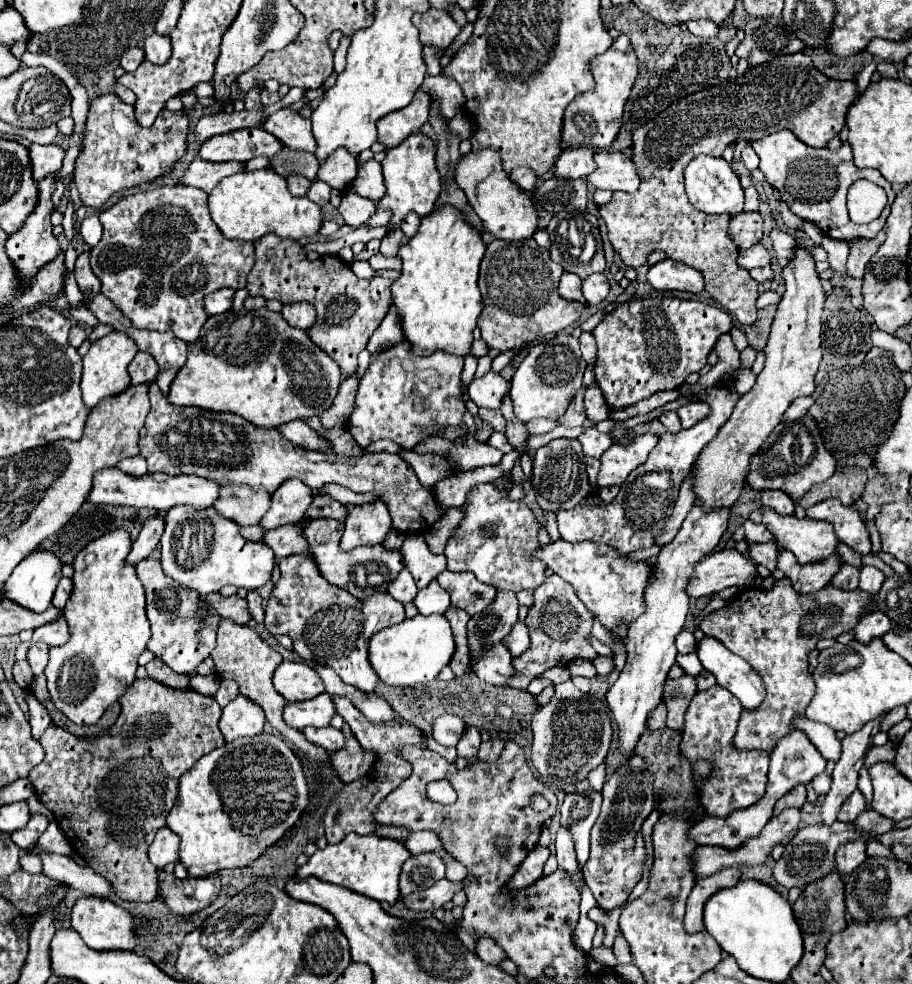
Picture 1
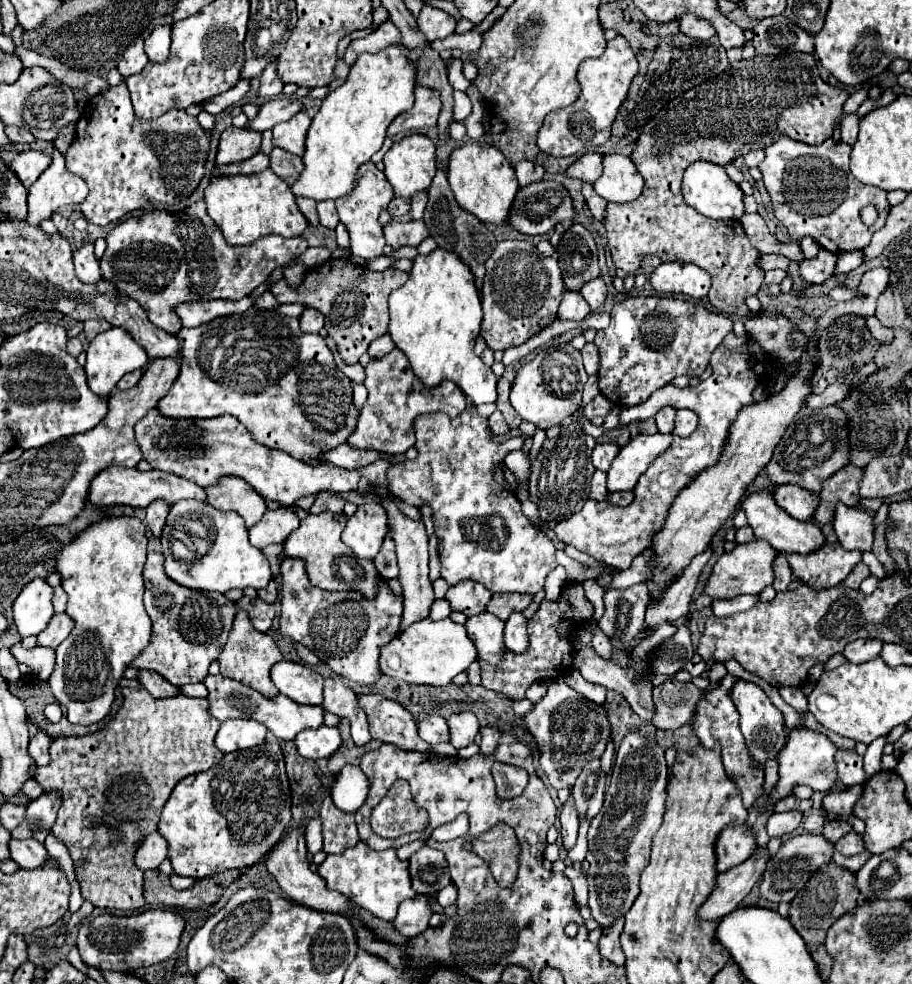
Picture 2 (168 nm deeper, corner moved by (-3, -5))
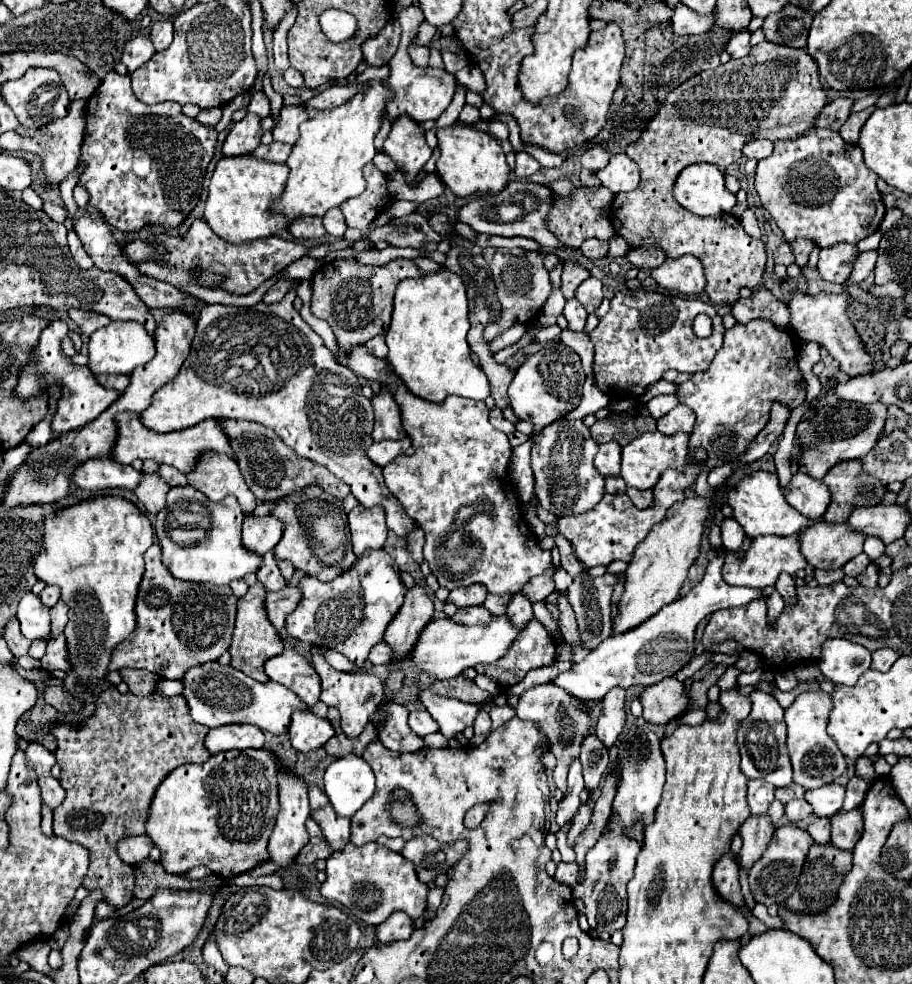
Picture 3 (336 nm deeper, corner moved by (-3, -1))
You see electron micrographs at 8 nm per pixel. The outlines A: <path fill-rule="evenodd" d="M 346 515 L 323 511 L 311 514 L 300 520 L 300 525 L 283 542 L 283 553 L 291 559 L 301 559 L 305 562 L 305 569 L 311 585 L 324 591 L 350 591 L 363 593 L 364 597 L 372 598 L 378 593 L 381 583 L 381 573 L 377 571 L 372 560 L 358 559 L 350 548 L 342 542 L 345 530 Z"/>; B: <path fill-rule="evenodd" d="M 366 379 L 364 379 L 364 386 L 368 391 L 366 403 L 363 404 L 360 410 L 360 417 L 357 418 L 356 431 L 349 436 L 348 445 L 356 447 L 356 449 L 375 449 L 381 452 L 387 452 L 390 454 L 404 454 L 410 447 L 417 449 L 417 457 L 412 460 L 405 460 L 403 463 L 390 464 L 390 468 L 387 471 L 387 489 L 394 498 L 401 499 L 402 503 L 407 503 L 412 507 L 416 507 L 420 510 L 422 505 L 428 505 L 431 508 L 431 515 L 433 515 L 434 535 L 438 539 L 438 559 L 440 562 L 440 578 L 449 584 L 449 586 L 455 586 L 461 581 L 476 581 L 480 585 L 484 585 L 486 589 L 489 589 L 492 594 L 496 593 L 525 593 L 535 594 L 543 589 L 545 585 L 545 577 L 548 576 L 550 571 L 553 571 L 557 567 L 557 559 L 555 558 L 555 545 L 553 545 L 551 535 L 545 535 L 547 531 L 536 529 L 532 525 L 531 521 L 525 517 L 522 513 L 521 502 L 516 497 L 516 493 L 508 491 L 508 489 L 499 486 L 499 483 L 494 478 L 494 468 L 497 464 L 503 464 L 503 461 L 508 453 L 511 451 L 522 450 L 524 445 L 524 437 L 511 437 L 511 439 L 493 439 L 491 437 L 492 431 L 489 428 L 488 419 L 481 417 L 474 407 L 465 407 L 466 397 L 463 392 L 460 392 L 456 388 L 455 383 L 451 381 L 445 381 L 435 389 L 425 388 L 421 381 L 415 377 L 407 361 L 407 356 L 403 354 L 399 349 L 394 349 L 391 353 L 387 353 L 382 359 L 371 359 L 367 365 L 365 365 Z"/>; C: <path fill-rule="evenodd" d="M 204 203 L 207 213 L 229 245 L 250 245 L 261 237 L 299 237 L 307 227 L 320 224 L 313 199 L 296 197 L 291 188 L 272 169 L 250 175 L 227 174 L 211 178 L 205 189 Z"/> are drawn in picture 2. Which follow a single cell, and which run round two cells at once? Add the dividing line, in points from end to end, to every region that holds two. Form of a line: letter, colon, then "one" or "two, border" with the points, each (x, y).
A: one
B: two, border (465, 407), (455, 416), (450, 416), (444, 411), (419, 414), (412, 421), (414, 445)
C: two, border (296, 197), (296, 205), (310, 225)

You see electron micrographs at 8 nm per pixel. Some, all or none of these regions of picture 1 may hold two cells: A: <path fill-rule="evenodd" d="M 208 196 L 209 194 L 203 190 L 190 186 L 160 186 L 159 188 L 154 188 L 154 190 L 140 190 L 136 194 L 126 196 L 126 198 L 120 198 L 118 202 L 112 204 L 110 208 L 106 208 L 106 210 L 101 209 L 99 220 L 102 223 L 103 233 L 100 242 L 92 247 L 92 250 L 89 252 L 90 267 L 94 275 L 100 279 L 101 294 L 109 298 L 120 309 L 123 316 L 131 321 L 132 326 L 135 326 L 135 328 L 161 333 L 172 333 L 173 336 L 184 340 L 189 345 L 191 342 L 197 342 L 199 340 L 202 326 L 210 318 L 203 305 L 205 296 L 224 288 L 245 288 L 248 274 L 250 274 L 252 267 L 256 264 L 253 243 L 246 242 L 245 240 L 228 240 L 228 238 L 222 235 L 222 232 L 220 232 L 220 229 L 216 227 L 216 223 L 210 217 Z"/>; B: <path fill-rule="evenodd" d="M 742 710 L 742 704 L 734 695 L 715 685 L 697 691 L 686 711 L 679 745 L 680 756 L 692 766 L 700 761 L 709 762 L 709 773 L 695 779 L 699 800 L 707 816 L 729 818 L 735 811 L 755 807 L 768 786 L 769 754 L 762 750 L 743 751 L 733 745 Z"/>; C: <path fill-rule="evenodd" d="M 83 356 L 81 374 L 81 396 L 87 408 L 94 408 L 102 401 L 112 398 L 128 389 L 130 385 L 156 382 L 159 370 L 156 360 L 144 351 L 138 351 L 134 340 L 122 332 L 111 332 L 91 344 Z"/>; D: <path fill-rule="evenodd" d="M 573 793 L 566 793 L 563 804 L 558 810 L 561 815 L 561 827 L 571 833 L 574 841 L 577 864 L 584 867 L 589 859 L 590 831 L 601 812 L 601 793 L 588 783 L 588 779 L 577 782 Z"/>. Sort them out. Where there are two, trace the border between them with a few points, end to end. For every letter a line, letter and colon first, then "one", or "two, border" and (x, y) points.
A: one
B: one
C: two, border (138, 351), (127, 365), (131, 384)
D: one

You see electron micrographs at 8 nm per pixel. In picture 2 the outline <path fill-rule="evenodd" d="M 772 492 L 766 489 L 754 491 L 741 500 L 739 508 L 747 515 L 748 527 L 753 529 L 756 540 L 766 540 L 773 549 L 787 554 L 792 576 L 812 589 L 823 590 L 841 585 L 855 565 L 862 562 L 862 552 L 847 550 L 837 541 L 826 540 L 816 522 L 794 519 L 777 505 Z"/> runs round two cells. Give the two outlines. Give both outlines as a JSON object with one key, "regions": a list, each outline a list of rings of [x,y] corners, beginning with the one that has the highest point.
{"regions":[[[[766,489],[754,491],[754,493],[746,494],[741,500],[739,508],[743,509],[747,515],[748,527],[753,529],[756,540],[766,540],[773,549],[783,554],[797,553],[807,556],[816,549],[822,548],[826,540],[822,528],[819,528],[816,522],[799,521],[791,517],[777,505],[772,492]]],[[[825,540],[822,548],[807,556],[787,554],[792,576],[812,589],[823,590],[841,585],[857,563],[862,562],[862,552],[847,550],[839,542]]]]}

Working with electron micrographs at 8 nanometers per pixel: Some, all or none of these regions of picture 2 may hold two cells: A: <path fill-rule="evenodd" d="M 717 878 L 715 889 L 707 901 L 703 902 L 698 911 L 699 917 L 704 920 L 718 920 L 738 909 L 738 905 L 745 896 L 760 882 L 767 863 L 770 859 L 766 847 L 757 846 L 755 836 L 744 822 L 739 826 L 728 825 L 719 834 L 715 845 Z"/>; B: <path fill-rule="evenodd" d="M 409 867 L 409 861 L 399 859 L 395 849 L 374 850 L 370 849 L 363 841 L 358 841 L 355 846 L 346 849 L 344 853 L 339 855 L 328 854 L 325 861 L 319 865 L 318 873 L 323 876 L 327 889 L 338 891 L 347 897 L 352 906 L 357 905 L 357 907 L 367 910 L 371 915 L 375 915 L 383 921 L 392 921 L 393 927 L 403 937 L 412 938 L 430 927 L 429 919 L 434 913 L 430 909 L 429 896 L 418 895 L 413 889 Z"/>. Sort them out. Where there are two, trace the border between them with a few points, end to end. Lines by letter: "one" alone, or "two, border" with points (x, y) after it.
A: two, border (757, 846), (744, 860), (724, 872), (718, 873)
B: two, border (418, 896), (403, 900), (398, 905), (392, 922)

